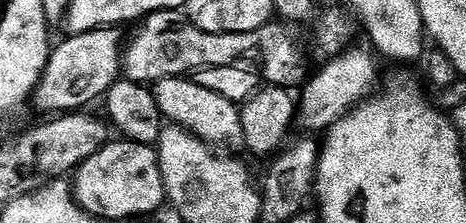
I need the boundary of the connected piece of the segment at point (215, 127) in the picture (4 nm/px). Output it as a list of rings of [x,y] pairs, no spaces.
[[[189,77],[160,79],[153,87],[153,96],[159,101],[159,109],[170,124],[184,127],[191,134],[198,135],[204,143],[216,145],[221,149],[233,149],[229,147],[244,148],[245,138],[243,137],[241,113],[238,104],[227,101],[227,97],[219,97],[219,93],[211,93],[211,89],[203,89],[203,85],[194,83],[192,78]]]

